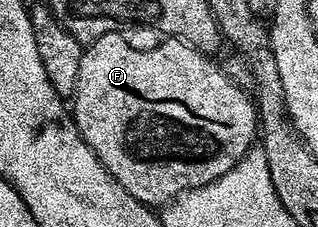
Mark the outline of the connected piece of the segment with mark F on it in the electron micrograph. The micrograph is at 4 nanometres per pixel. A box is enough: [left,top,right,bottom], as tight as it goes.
[74,33,258,205]

